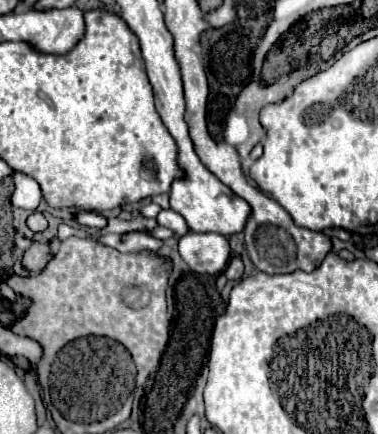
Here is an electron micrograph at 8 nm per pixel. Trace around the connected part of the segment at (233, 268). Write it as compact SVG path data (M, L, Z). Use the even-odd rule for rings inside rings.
M233 257L225 269L225 275L229 281L239 281L243 277L243 261L239 257Z

